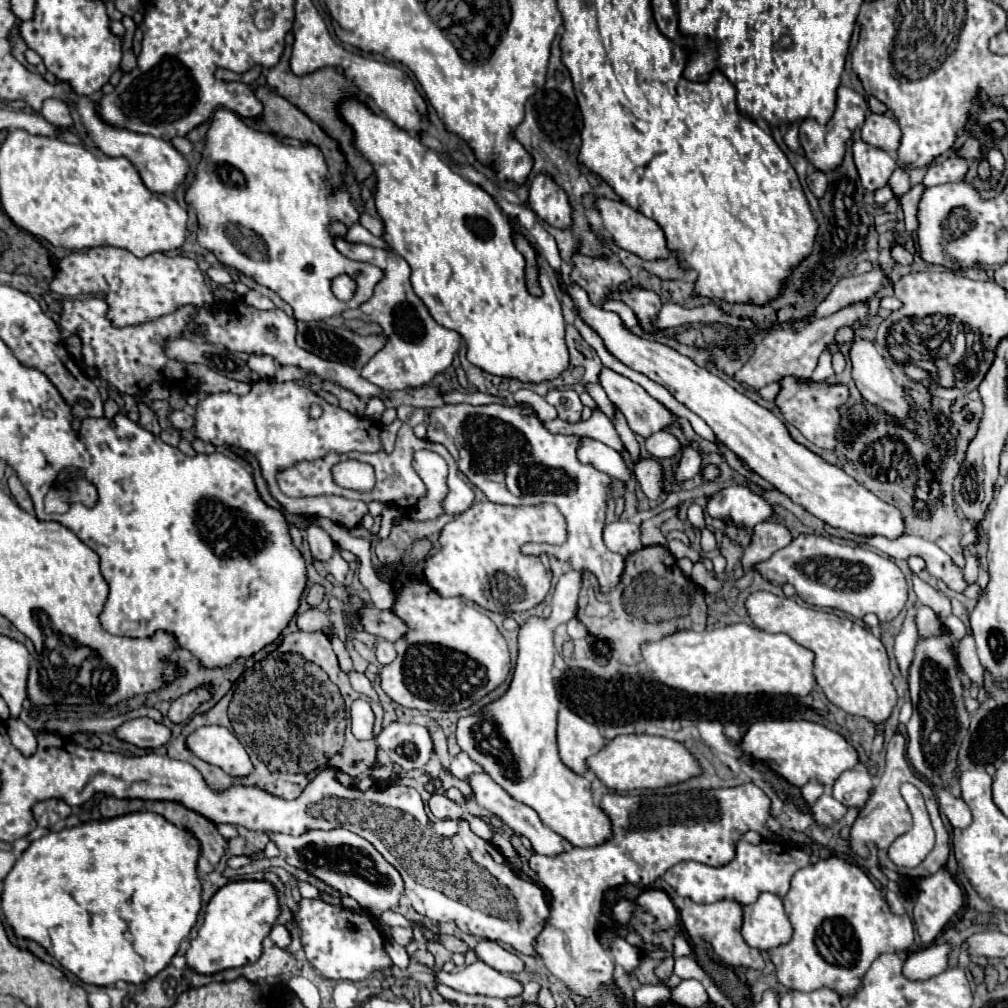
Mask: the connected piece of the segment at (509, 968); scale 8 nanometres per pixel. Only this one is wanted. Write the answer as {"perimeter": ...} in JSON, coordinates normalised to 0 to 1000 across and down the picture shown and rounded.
{"perimeter":[[[476,934],[472,939],[474,951],[484,955],[496,965],[516,965],[520,961],[520,955],[514,948],[508,947],[498,940],[492,934]]]}

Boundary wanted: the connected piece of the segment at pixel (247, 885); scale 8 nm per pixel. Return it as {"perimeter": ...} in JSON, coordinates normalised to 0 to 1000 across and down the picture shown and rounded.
{"perimeter":[[[248,872],[248,874],[224,876],[208,892],[208,896],[204,900],[202,916],[200,916],[200,920],[196,924],[196,930],[188,934],[188,941],[185,943],[187,959],[190,959],[196,965],[210,967],[210,965],[216,965],[216,963],[226,961],[226,959],[238,959],[238,957],[254,953],[260,947],[260,934],[266,930],[266,926],[272,920],[276,908],[278,908],[278,894],[276,894],[274,880],[268,874]]]}

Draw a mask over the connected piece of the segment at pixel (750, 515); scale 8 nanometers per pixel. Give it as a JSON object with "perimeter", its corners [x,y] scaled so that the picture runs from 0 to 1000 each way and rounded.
{"perimeter":[[[744,483],[730,487],[730,495],[726,493],[726,487],[724,491],[718,491],[718,487],[708,489],[704,493],[704,499],[700,501],[700,507],[704,513],[718,519],[720,533],[734,543],[744,541],[748,523],[752,519],[762,517],[770,511],[768,503]]]}

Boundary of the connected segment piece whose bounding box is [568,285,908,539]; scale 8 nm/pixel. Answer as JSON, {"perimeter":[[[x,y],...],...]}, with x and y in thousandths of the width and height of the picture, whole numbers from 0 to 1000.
{"perimeter":[[[563,283],[563,291],[571,299],[575,314],[599,336],[599,342],[611,356],[615,356],[625,366],[639,370],[647,378],[661,384],[671,398],[675,398],[694,416],[698,416],[702,424],[708,428],[708,432],[726,449],[730,449],[736,457],[740,457],[742,463],[750,467],[754,473],[758,473],[764,481],[782,491],[790,501],[798,503],[802,509],[821,519],[823,523],[837,525],[847,531],[855,533],[875,531],[881,535],[889,535],[901,529],[897,521],[897,511],[891,503],[877,499],[865,487],[855,483],[849,475],[839,471],[833,463],[819,459],[813,451],[806,449],[802,443],[788,438],[778,418],[764,406],[752,402],[748,396],[730,388],[724,380],[704,370],[702,366],[692,364],[687,356],[675,352],[663,342],[657,342],[649,336],[627,332],[617,322],[611,311],[587,303],[583,299],[583,293],[575,285]]]}

